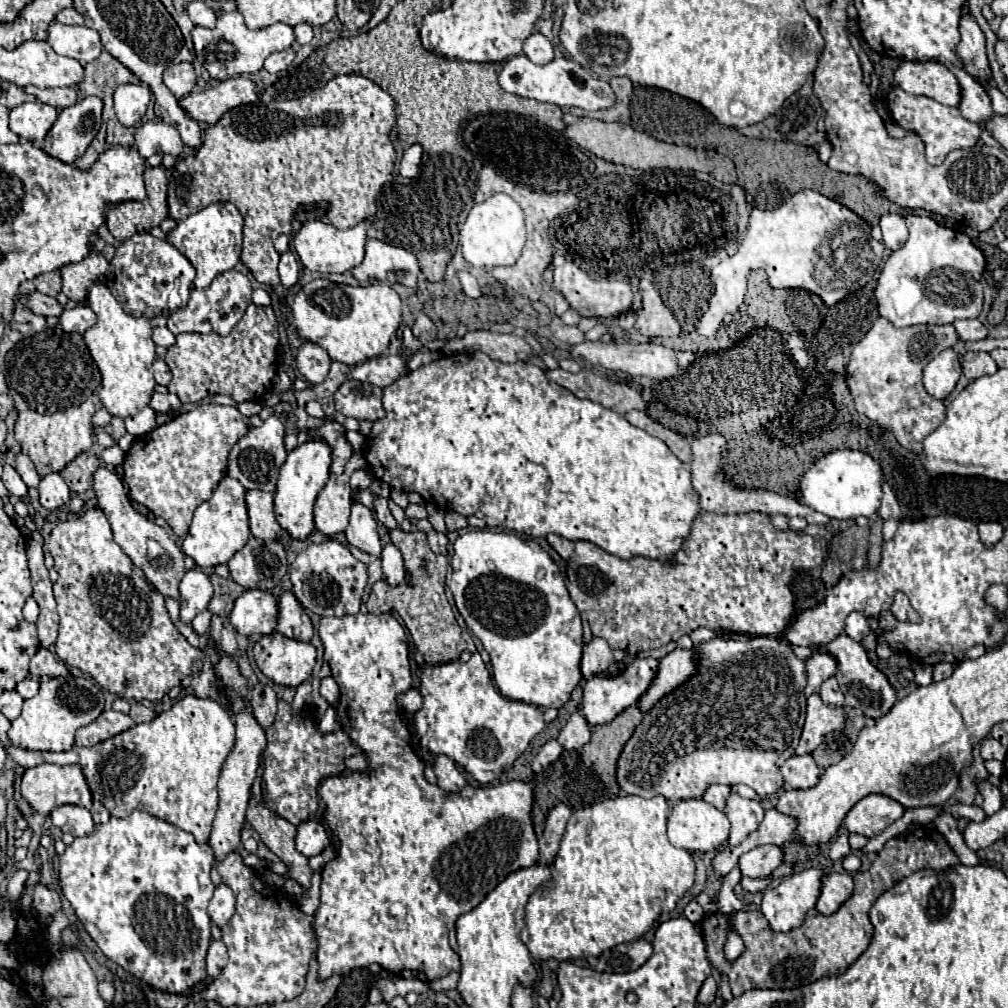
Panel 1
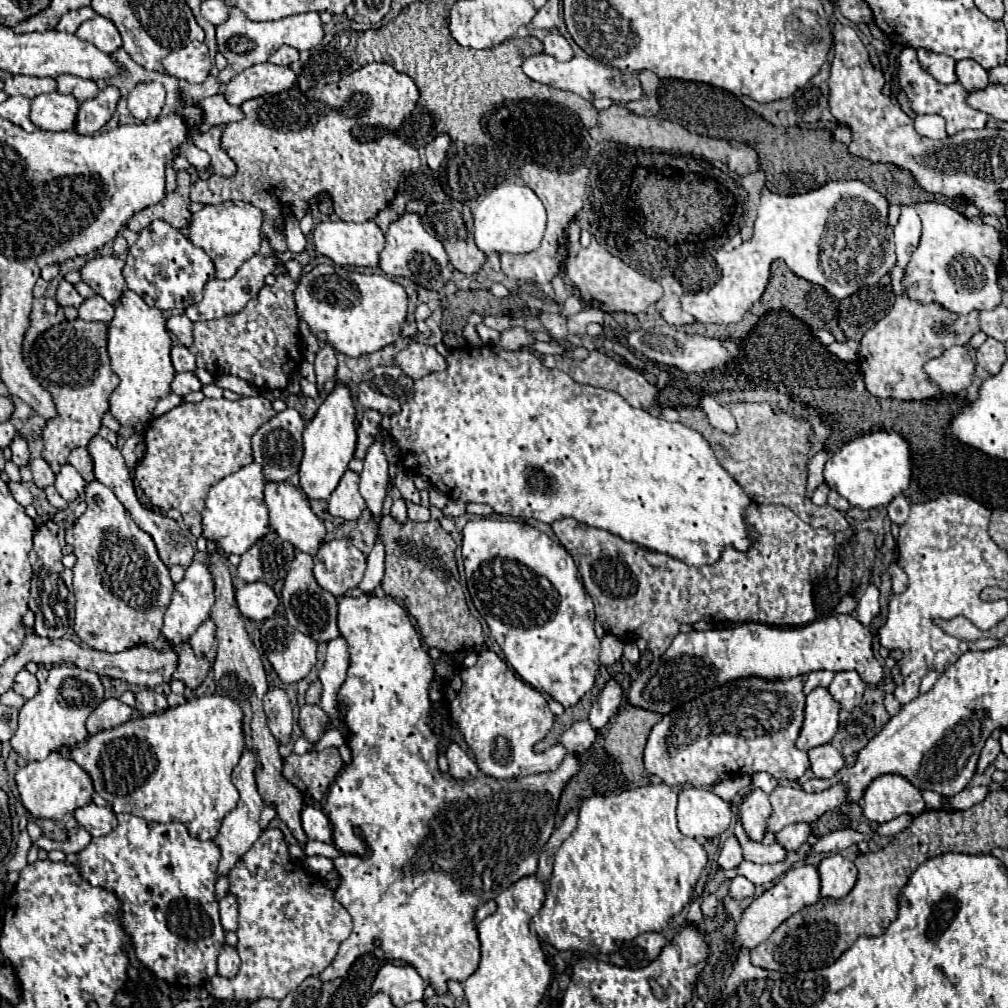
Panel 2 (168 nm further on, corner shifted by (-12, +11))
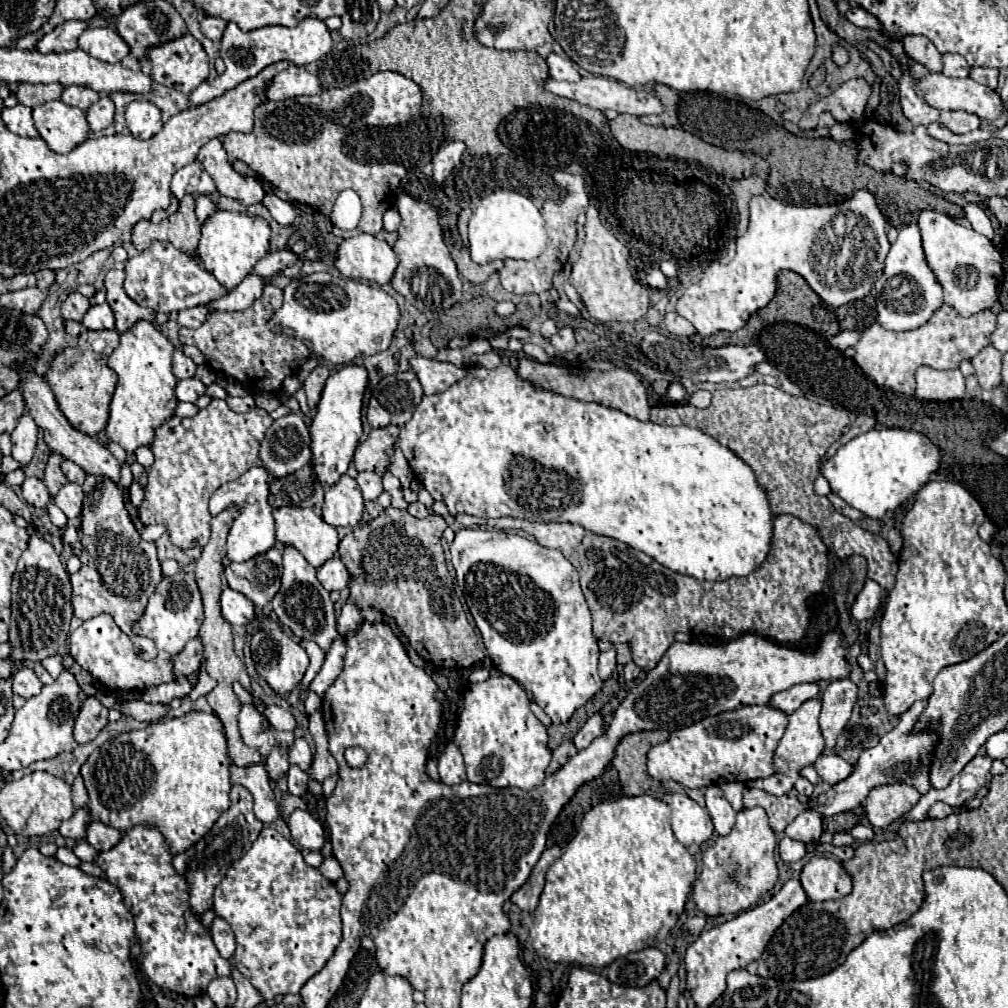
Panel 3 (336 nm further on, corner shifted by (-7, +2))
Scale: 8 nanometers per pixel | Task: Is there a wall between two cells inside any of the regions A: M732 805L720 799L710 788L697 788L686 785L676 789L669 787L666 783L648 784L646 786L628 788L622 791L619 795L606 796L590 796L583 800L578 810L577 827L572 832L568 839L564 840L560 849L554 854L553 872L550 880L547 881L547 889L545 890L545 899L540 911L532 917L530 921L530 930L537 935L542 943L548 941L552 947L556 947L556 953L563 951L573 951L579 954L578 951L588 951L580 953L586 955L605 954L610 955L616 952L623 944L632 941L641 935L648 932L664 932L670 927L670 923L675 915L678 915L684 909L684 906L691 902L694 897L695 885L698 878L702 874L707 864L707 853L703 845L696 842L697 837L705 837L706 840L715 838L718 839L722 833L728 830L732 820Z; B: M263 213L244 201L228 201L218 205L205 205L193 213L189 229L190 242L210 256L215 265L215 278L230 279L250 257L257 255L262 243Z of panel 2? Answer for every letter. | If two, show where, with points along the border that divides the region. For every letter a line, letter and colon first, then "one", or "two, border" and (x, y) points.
A: two, border (678, 789), (676, 792), (676, 826), (683, 834), (694, 838)
B: one

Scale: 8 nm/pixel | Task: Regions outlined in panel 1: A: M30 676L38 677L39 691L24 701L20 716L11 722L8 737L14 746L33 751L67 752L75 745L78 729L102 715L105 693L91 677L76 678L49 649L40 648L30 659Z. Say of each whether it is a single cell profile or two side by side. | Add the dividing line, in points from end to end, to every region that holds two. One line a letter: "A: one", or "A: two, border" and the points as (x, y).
A: two, border (69, 675), (47, 676), (40, 680)

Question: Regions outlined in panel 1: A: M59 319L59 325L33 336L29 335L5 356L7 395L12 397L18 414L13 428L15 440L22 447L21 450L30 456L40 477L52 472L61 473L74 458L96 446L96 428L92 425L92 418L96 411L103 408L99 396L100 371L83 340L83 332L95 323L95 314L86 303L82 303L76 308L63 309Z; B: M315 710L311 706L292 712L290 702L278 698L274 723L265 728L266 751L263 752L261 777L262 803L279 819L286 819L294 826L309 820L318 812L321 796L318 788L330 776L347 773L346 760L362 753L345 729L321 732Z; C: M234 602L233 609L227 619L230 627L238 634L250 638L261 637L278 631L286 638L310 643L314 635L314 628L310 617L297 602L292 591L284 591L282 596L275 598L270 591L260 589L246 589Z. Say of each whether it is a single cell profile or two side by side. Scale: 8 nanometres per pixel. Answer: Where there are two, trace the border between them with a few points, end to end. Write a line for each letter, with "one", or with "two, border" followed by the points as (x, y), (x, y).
A: two, border (59, 324), (64, 332), (75, 332), (82, 335)
B: one
C: two, border (279, 598), (278, 614), (276, 630)

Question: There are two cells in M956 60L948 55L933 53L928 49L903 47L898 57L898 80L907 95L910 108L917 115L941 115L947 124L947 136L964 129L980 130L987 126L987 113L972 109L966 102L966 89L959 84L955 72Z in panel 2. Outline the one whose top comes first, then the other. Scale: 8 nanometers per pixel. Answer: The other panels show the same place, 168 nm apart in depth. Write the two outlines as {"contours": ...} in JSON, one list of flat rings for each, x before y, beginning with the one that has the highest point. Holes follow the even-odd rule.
{"contours":[[[903,47,898,57,898,80,902,92,907,95,910,108,917,115,935,114,941,115,947,124,947,136,955,135,958,131,964,129,980,130,987,126,989,116,987,113,972,109,966,102,966,89,959,84,958,80,954,83,945,85,936,81,930,73,921,67,917,56,917,50,914,47]],[[918,48,917,56,920,60,921,67,927,73,930,73,939,83,949,85,957,81,955,72,956,60,948,55,933,53,928,49]]]}

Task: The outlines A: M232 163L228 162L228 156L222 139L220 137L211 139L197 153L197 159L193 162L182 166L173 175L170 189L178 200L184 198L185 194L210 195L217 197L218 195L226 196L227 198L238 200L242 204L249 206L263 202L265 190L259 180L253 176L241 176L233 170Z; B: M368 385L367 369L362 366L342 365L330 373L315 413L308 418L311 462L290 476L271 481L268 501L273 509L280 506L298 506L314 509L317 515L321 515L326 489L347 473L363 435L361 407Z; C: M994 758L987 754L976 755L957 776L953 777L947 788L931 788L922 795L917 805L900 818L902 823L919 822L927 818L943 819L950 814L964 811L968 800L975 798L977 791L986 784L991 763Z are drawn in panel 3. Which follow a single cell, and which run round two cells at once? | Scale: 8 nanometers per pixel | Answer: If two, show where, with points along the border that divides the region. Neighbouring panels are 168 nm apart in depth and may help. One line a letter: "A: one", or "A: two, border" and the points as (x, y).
A: two, border (196, 160), (203, 166), (218, 194)
B: two, border (310, 463), (312, 475), (326, 488)
C: two, border (964, 806), (962, 804), (951, 805), (938, 800), (928, 809), (928, 817)

